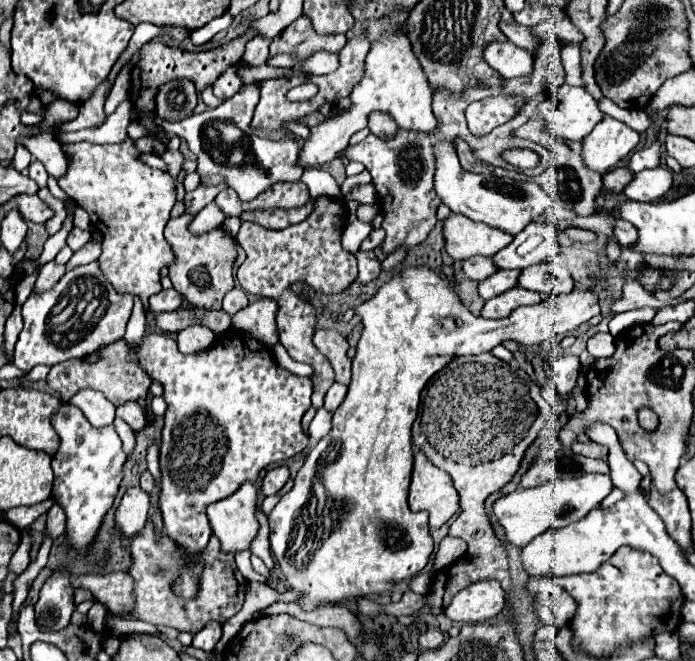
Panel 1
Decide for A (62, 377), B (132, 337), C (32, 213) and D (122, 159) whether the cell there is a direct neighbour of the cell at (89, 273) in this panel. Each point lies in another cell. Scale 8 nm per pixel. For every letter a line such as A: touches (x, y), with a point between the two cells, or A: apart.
A: touches (67, 360)
B: touches (129, 318)
C: apart
D: touches (110, 283)

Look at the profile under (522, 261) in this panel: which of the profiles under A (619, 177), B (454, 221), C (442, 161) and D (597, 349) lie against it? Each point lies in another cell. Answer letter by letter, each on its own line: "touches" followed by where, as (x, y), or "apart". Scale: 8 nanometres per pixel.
A: apart
B: touches (505, 246)
C: touches (524, 227)
D: apart

